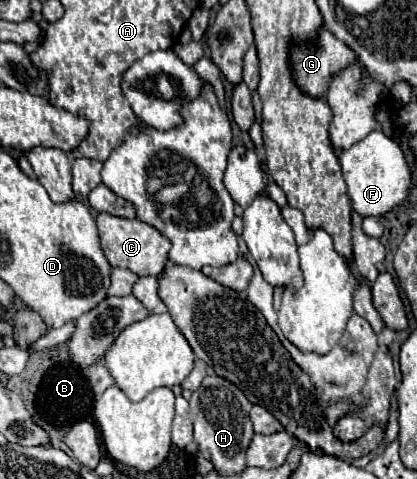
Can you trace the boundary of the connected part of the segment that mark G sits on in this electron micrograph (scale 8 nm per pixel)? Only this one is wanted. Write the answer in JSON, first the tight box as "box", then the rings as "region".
{"box":[289,24,359,98],"region":[[[325,24],[319,28],[319,36],[315,38],[315,42],[297,40],[297,42],[289,44],[289,70],[291,70],[293,82],[299,86],[299,90],[303,94],[307,94],[311,98],[327,98],[333,76],[357,62],[359,62],[359,56],[345,42],[335,38]]]}

